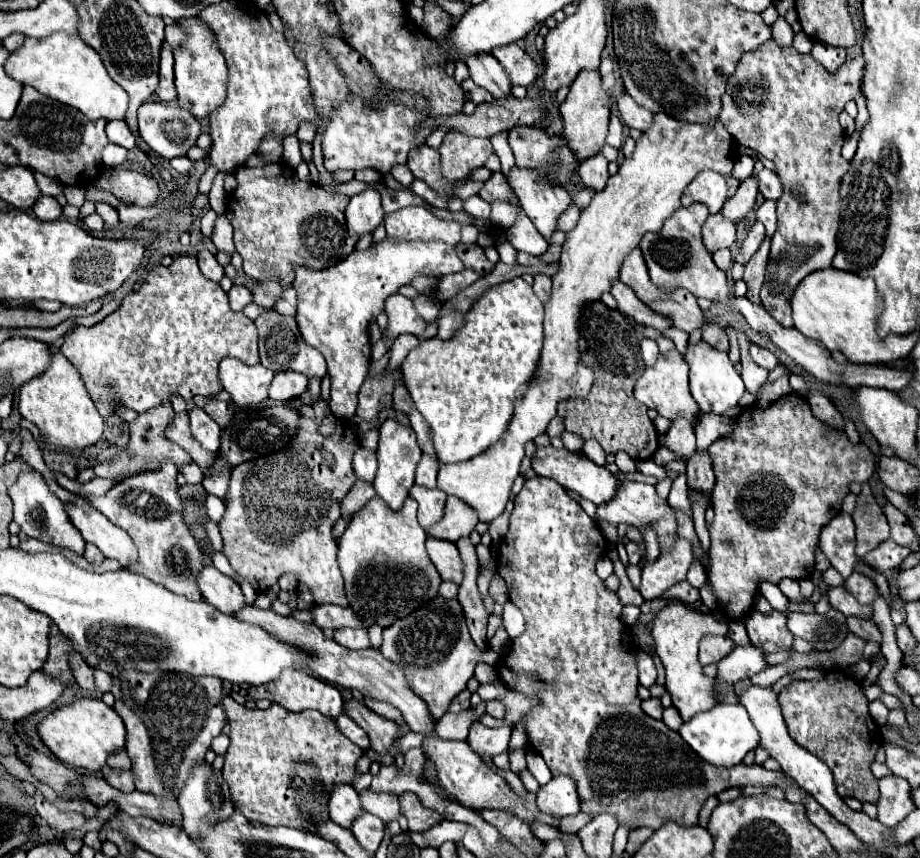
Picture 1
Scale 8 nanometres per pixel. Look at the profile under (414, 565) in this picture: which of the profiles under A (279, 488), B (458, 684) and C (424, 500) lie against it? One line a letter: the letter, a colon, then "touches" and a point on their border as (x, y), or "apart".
A: touches (341, 573)
B: touches (410, 613)
C: touches (416, 512)

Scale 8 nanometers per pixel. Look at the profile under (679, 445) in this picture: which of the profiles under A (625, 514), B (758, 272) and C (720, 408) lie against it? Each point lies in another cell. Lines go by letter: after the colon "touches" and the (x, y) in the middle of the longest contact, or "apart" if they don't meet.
A: apart
B: apart
C: apart

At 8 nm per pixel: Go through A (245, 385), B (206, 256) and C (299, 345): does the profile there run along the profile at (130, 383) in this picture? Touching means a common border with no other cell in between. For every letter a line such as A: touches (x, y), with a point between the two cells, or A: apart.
A: touches (236, 358)
B: touches (202, 273)
C: touches (257, 340)

